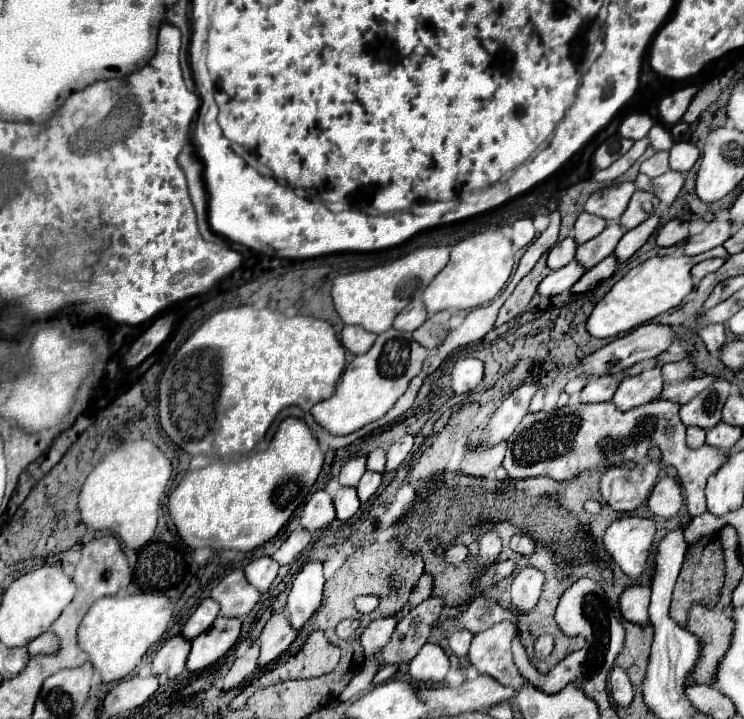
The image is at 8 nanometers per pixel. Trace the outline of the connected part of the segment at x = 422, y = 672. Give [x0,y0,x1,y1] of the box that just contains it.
[410,644,450,682]

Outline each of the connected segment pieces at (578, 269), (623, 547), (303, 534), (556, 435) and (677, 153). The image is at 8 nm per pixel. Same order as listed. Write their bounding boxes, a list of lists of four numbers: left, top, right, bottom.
[[538,260,586,296],[602,516,654,578],[272,528,310,564],[502,400,728,517],[670,142,700,172]]

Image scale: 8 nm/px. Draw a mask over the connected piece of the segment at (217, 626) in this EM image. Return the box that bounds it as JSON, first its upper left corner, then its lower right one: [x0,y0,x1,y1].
[186,618,240,672]

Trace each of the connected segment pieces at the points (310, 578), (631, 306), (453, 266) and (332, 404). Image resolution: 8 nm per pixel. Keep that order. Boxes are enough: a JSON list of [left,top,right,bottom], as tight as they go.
[[286,560,324,630],[586,246,728,338],[422,232,512,314],[310,330,428,436]]

